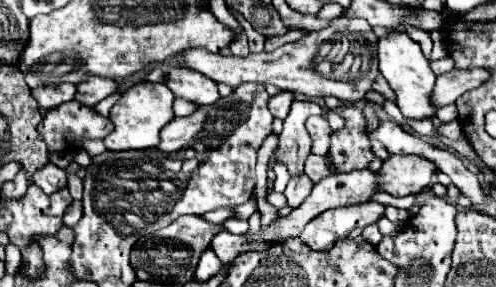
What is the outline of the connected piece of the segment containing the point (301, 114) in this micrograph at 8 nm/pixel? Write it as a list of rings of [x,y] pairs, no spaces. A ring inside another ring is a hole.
[[[293,102],[289,116],[283,120],[283,132],[279,134],[279,144],[275,148],[275,162],[287,166],[291,178],[303,172],[303,162],[311,154],[311,138],[305,130],[305,120],[309,114],[323,114],[317,102]]]

